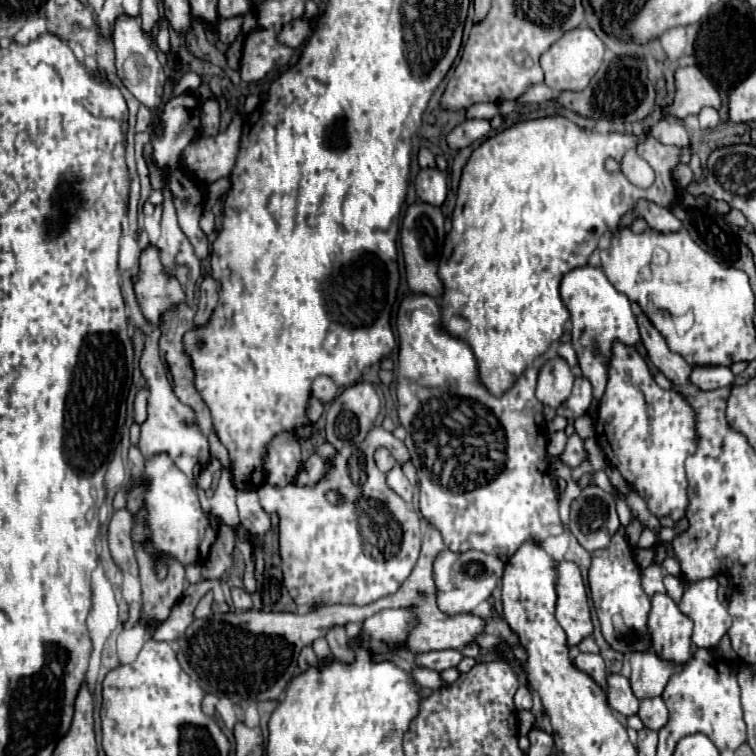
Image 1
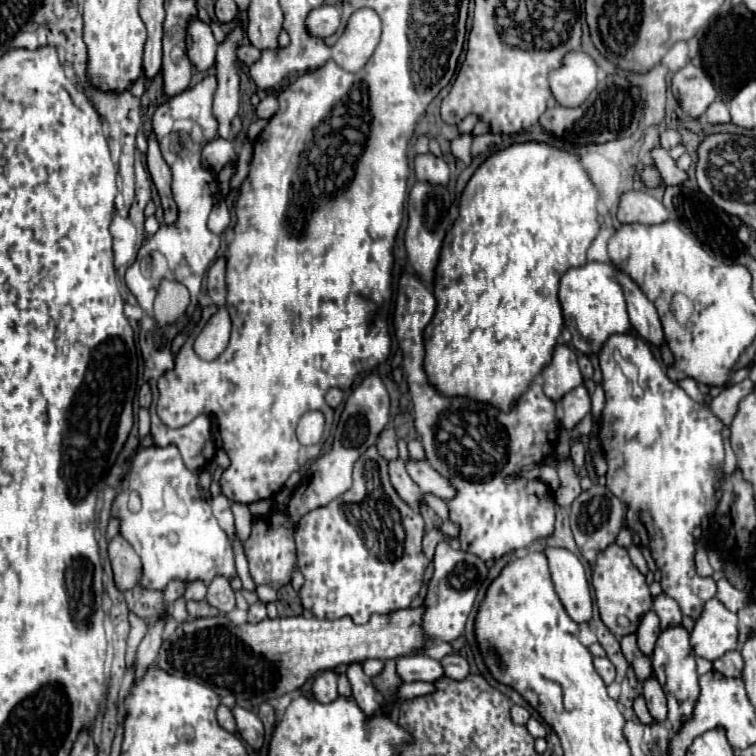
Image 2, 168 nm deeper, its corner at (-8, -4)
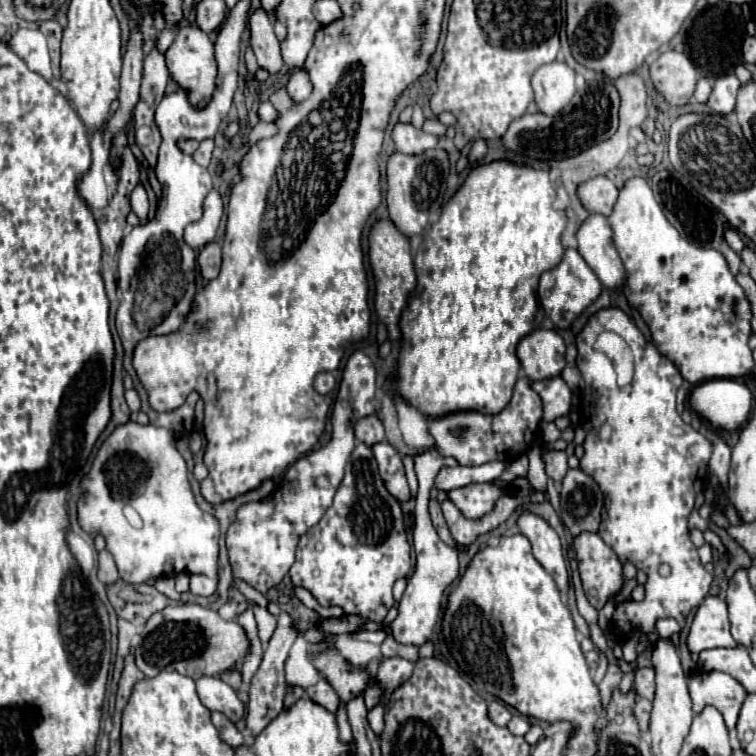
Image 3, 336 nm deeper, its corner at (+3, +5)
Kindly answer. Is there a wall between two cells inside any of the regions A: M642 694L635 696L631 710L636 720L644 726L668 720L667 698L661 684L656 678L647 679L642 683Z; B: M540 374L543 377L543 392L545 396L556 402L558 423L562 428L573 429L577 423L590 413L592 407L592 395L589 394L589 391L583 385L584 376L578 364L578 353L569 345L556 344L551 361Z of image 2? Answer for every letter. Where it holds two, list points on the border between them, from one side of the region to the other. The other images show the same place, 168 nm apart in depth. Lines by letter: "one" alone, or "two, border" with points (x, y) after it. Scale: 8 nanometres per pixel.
A: two, border (643, 694), (647, 710), (655, 722)
B: two, border (582, 384), (567, 392), (556, 402)

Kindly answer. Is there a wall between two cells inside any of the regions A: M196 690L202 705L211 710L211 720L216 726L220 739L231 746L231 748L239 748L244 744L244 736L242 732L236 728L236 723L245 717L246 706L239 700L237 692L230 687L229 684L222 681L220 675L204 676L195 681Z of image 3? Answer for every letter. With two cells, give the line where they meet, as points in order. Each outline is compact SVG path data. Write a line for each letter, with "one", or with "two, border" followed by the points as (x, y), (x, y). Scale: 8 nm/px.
A: two, border (211, 713), (213, 711), (220, 711), (235, 723)

